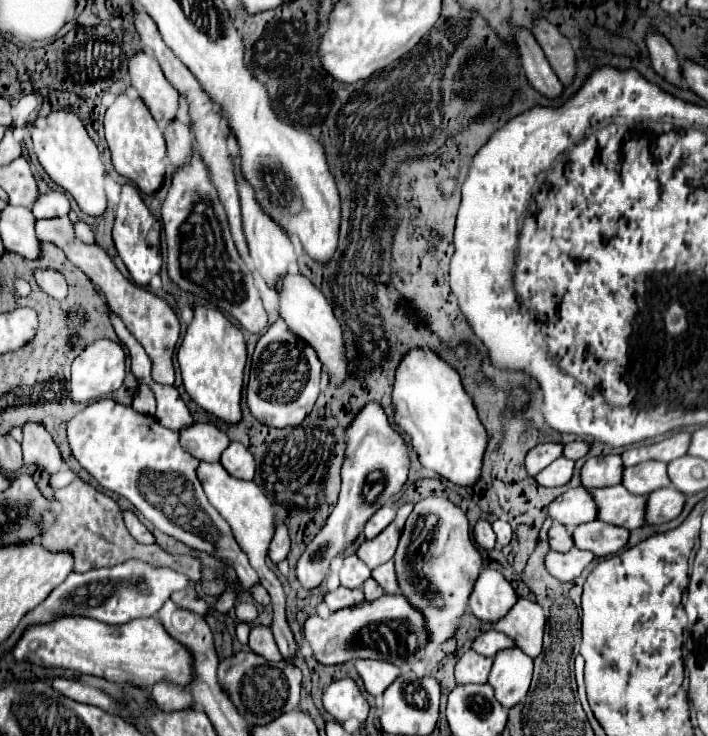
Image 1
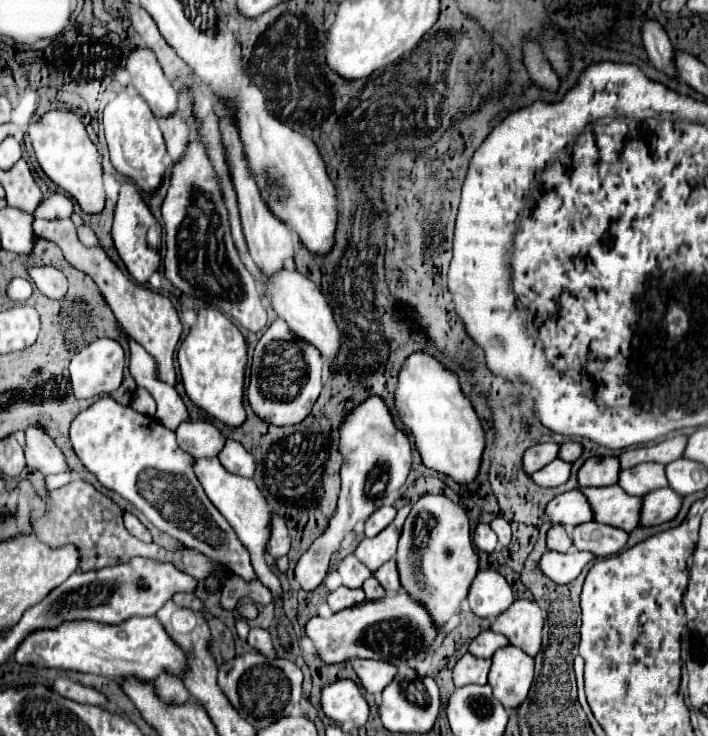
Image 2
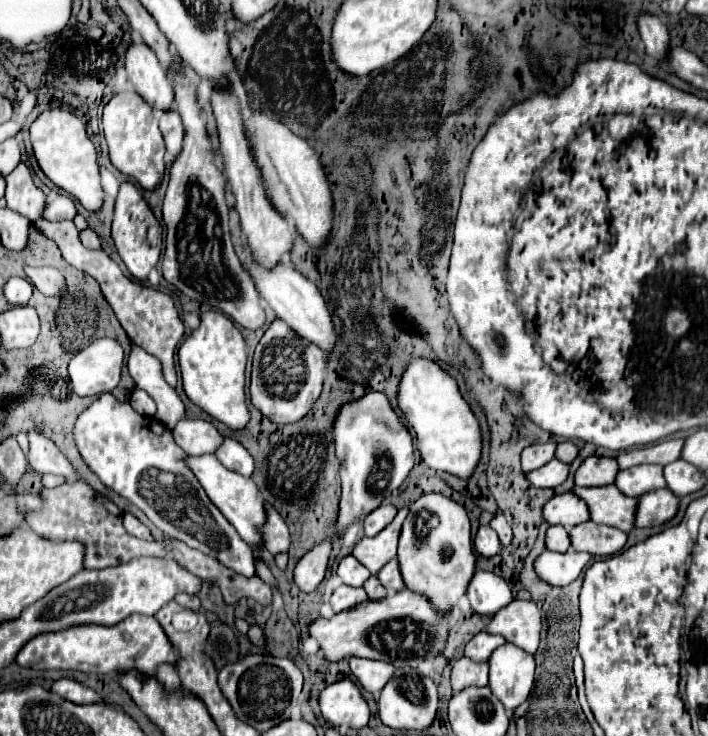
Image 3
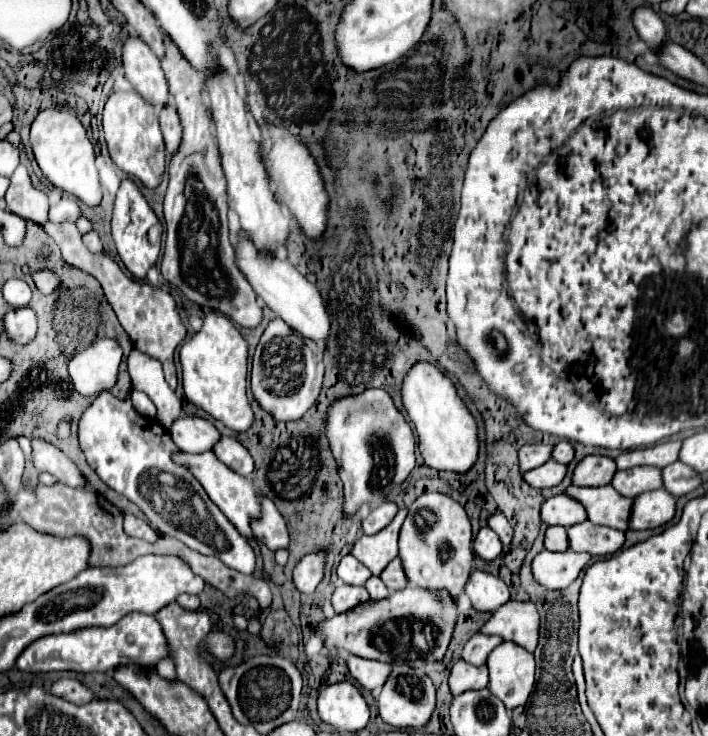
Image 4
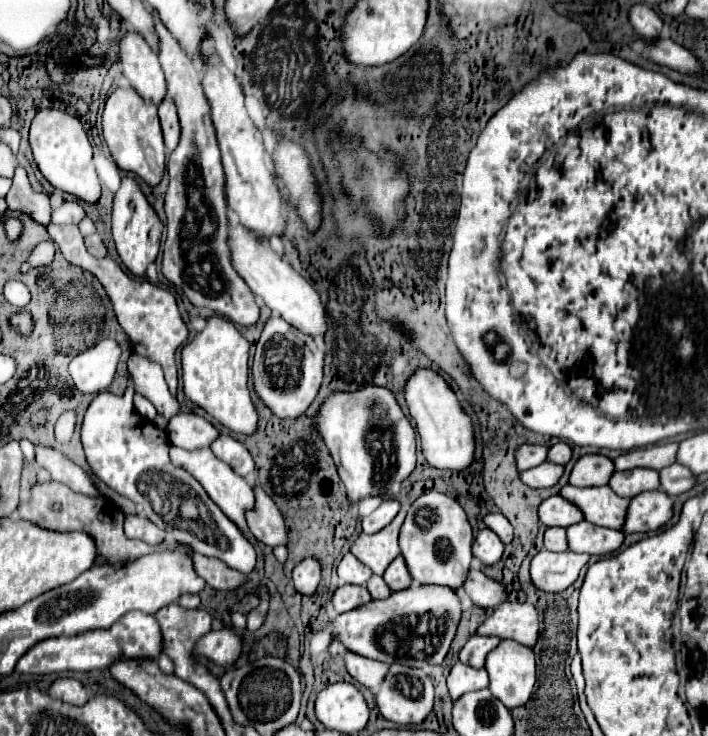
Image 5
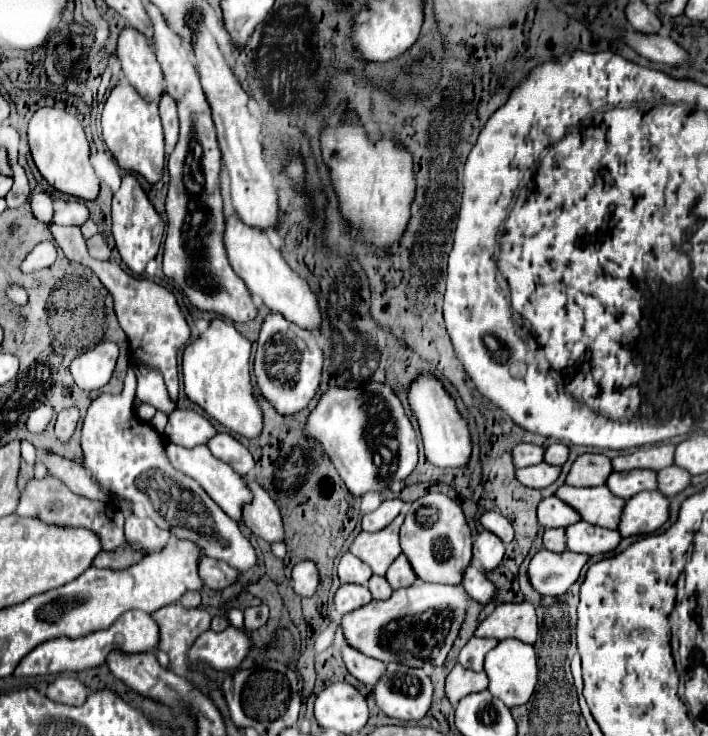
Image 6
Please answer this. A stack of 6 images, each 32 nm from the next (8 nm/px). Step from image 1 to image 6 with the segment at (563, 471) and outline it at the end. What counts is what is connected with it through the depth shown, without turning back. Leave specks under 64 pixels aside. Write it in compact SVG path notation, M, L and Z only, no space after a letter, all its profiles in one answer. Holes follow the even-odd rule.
M540 462L540 464L534 464L534 466L518 468L516 480L520 480L528 488L546 488L558 478L558 474L560 474L558 466L550 466L550 464Z

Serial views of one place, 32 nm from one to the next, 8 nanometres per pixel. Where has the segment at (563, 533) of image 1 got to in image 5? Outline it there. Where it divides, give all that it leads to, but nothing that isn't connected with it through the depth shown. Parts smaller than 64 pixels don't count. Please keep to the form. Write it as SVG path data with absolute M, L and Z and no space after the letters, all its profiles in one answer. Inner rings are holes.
M548 528L544 534L544 548L552 552L568 550L566 544L566 528Z

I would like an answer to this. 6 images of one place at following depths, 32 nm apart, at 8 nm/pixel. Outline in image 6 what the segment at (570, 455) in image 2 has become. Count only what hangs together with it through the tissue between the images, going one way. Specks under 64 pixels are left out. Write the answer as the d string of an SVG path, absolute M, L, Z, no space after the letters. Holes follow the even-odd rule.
M562 442L550 444L544 452L544 462L552 464L552 466L562 466L568 460L568 446Z

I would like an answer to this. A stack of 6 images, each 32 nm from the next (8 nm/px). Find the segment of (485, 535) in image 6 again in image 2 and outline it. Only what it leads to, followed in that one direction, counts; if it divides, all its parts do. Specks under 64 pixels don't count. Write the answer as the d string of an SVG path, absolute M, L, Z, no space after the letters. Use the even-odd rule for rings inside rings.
M478 524L476 532L474 532L474 544L480 552L492 554L498 550L498 536L488 524Z

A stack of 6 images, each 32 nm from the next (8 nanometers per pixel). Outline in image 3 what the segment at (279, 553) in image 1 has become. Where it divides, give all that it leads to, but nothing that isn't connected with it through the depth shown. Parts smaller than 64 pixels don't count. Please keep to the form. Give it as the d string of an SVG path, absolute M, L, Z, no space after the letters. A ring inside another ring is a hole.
M266 502L266 520L264 524L260 526L260 534L264 538L264 546L272 552L272 554L278 554L278 552L286 552L288 546L290 546L290 536L288 536L288 526L286 522L282 520L282 516L276 512L276 508Z

